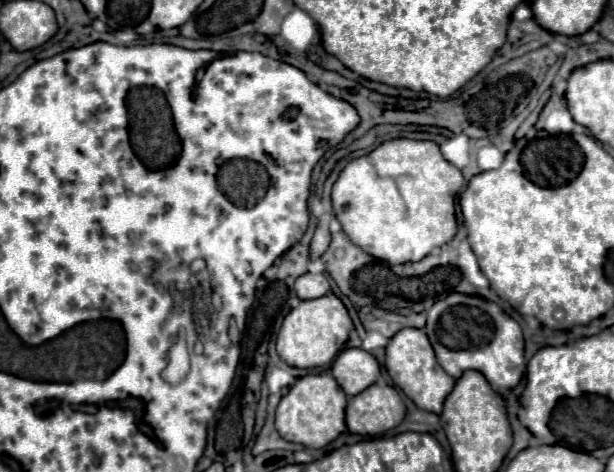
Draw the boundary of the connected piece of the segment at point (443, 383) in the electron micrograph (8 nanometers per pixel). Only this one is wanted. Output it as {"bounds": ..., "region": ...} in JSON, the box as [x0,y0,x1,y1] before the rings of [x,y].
{"bounds":[386,328,454,414],"region":[[[402,328],[386,346],[386,370],[394,384],[422,410],[440,414],[446,396],[454,388],[454,378],[448,376],[442,366],[436,362],[434,350],[428,342],[428,336],[418,328]]]}

